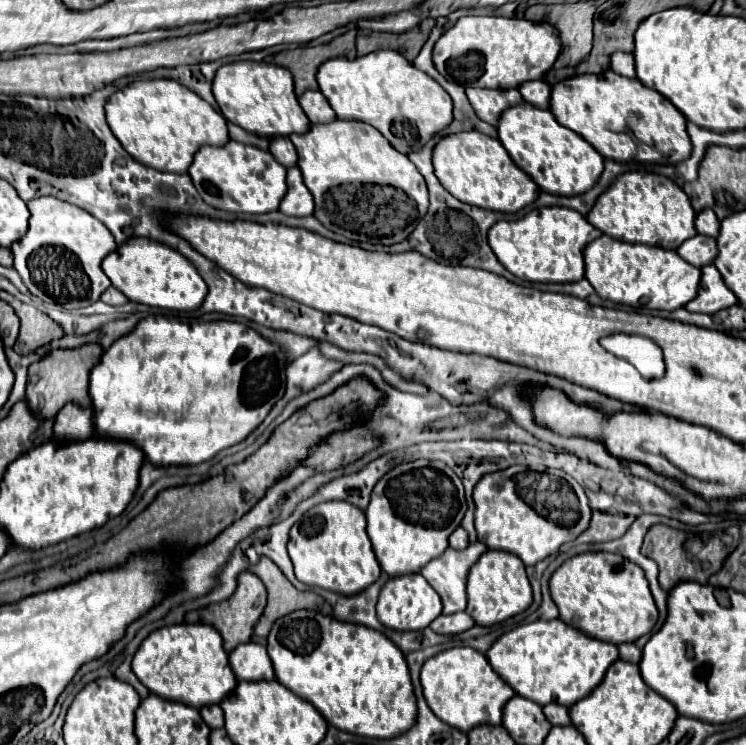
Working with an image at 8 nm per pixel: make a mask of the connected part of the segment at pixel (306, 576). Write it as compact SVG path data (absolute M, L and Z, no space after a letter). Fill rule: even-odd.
M327 501L309 509L291 529L289 557L295 567L295 577L301 583L343 595L355 595L367 589L381 575L365 531L365 513L347 501Z

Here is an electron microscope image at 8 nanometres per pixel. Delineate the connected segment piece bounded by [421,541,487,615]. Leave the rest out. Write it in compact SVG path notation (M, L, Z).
M479 541L471 543L463 551L455 551L449 547L443 555L439 555L437 559L429 561L427 567L423 567L421 575L439 593L439 597L443 601L443 613L445 615L465 611L465 605L467 605L467 593L465 593L467 573L485 551L487 551L487 547Z

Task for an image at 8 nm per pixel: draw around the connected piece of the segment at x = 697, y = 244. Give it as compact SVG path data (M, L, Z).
M695 235L691 239L687 239L677 253L689 261L695 267L705 267L711 265L713 259L717 257L717 243L713 237L705 237L705 235Z

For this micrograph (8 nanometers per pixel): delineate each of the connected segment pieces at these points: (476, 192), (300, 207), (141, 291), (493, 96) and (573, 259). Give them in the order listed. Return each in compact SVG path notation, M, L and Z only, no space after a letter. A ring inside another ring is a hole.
M479 131L451 133L443 137L433 149L433 167L435 167L435 177L439 179L439 183L455 199L481 209L515 213L531 205L541 193L535 181L531 181L531 177L527 177L527 173L523 173L511 161L503 145L497 139L487 137Z
M297 167L287 169L287 193L279 205L279 211L283 215L293 215L293 217L313 215L311 193L303 185L303 179L301 179L301 173Z
M137 237L131 241L125 241L115 249L115 253L109 253L103 259L103 271L111 279L111 283L127 295L129 301L161 307L161 309L173 309L173 311L193 311L197 309L205 295L207 295L207 283L199 275L199 271L191 265L189 259L185 259L175 249L151 241L147 237Z
M467 87L465 89L467 99L471 103L471 107L475 109L477 117L489 125L495 125L499 121L499 115L509 107L507 97L503 91L499 89L473 89Z
M569 207L533 209L519 221L499 221L489 229L489 247L515 277L533 283L575 283L585 277L583 249L601 235L581 213Z

